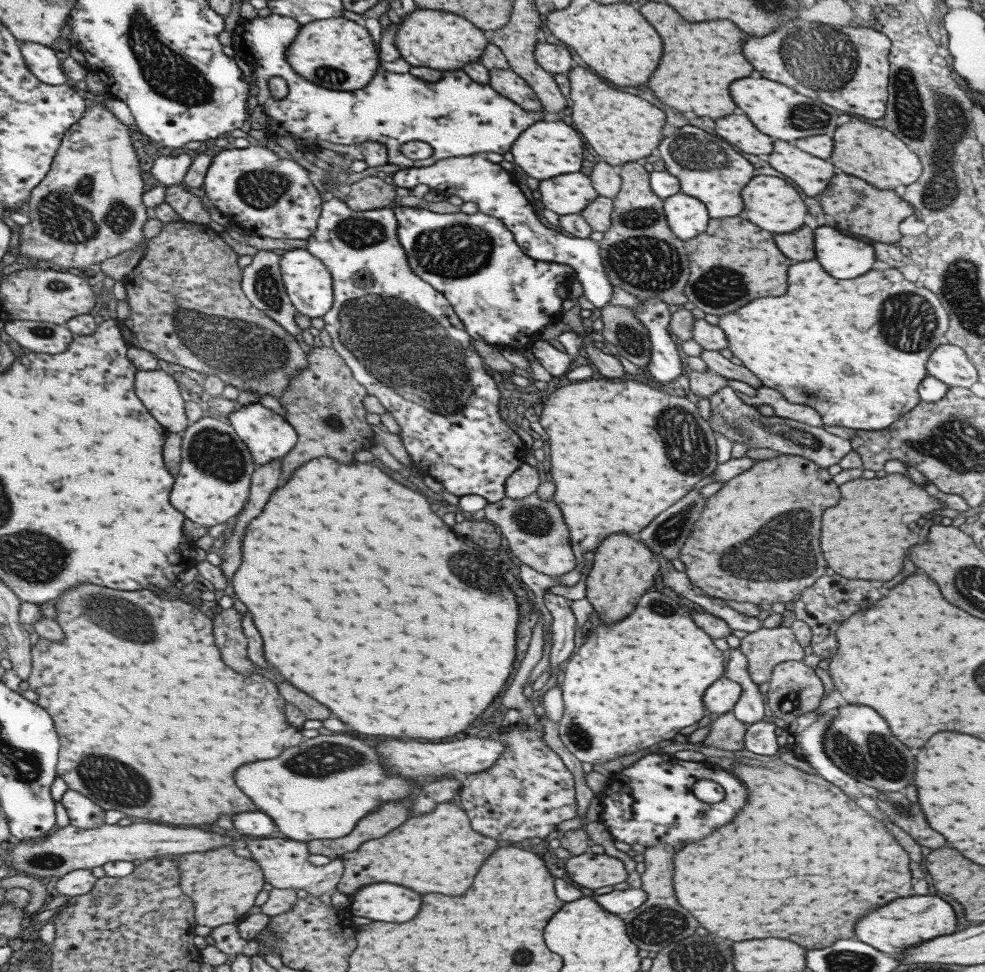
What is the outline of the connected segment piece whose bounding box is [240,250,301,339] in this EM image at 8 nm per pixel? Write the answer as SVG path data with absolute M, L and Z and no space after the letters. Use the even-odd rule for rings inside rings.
M259 250L253 256L251 263L242 269L242 279L240 282L241 290L247 297L247 300L257 310L265 313L271 320L279 324L289 335L298 339L298 333L301 331L295 325L295 312L290 303L285 287L280 279L279 270L280 252L271 250Z

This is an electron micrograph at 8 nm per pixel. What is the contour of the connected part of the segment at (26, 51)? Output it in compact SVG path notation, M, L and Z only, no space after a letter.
M23 41L18 43L18 47L25 66L37 80L53 86L65 84L66 76L60 69L61 54L52 46Z

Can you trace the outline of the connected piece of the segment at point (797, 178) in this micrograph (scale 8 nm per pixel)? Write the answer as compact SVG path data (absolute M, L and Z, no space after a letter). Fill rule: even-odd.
M773 139L772 151L765 158L773 170L789 178L807 196L823 192L833 176L833 166L829 162L809 156L782 140Z

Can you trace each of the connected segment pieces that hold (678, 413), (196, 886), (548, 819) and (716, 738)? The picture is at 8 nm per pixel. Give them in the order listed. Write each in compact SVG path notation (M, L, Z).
M587 380L569 383L553 394L549 393L533 415L549 438L551 482L555 484L553 502L567 524L575 566L561 576L545 576L526 564L519 565L516 575L534 595L534 602L549 622L550 612L543 604L546 589L556 585L573 586L581 576L584 552L593 552L597 545L613 532L637 534L659 512L685 496L695 482L711 474L716 467L715 439L697 411L694 400L682 394L669 395L635 380Z
M231 846L175 855L173 862L179 874L181 892L193 901L196 924L211 929L239 922L249 914L255 895L264 883L259 865L250 858L237 857L235 848Z
M537 719L534 726L517 724L500 730L496 737L504 742L506 747L493 764L481 772L466 775L461 779L459 804L477 834L489 836L497 841L524 843L527 839L545 839L550 832L557 830L559 823L576 817L577 802L572 772L563 764L560 756L545 744L543 734L541 719Z
M731 711L712 717L709 732L702 740L705 746L719 750L741 750L744 748L744 734L747 725L735 718Z

